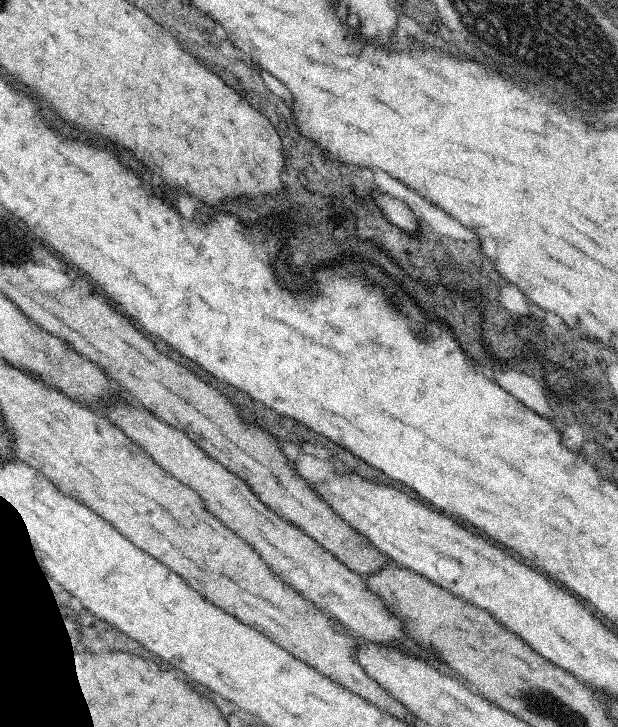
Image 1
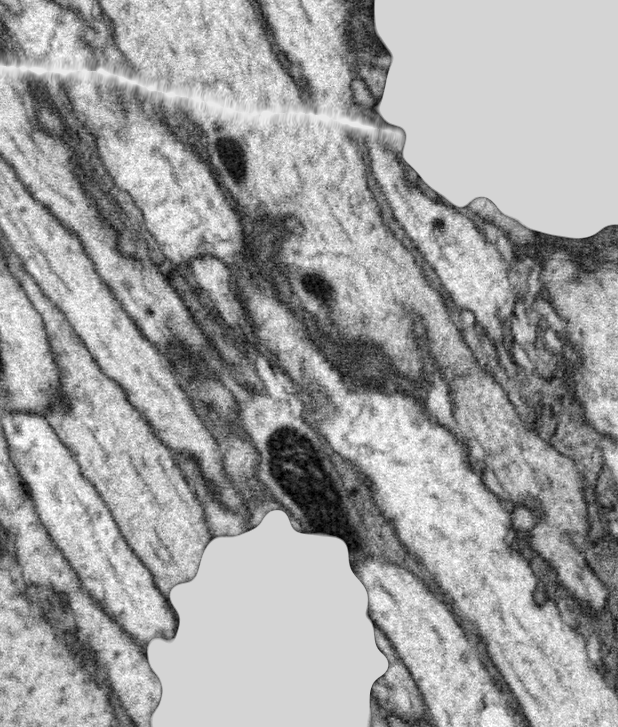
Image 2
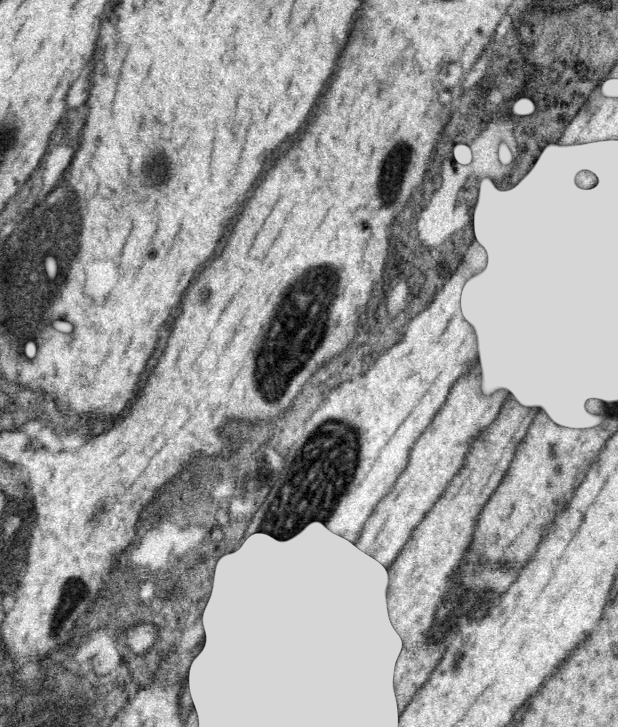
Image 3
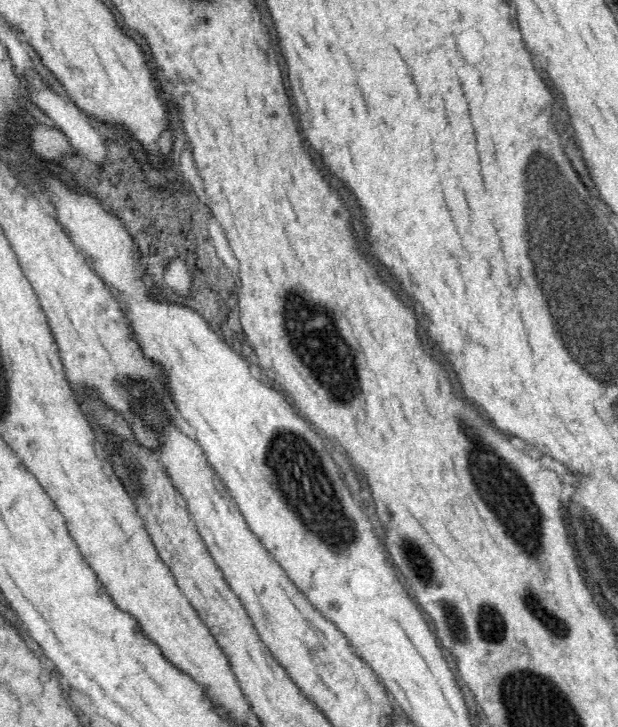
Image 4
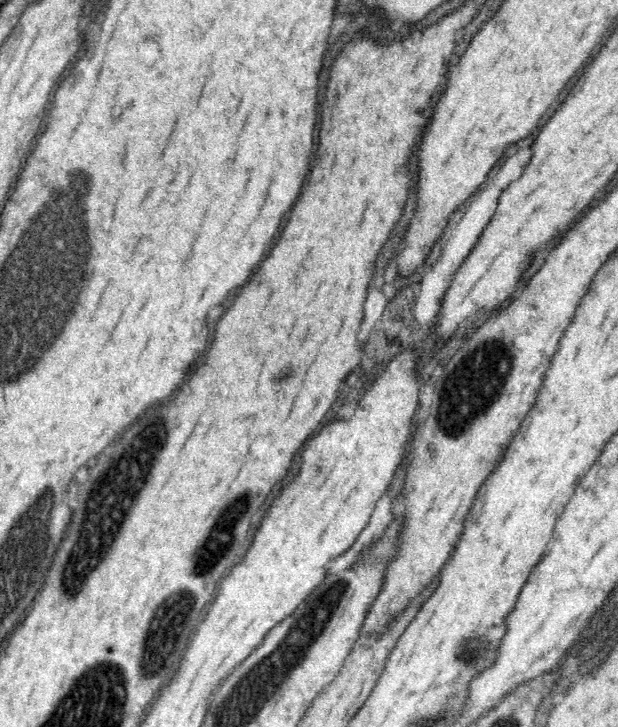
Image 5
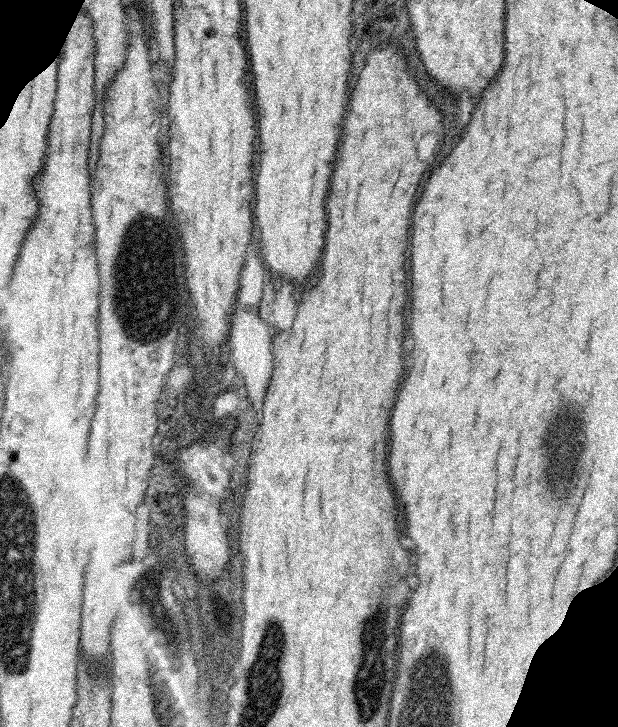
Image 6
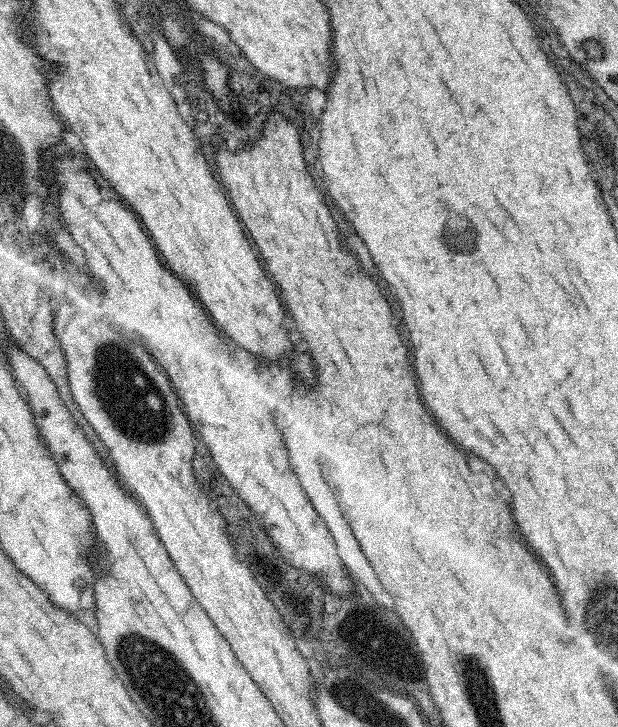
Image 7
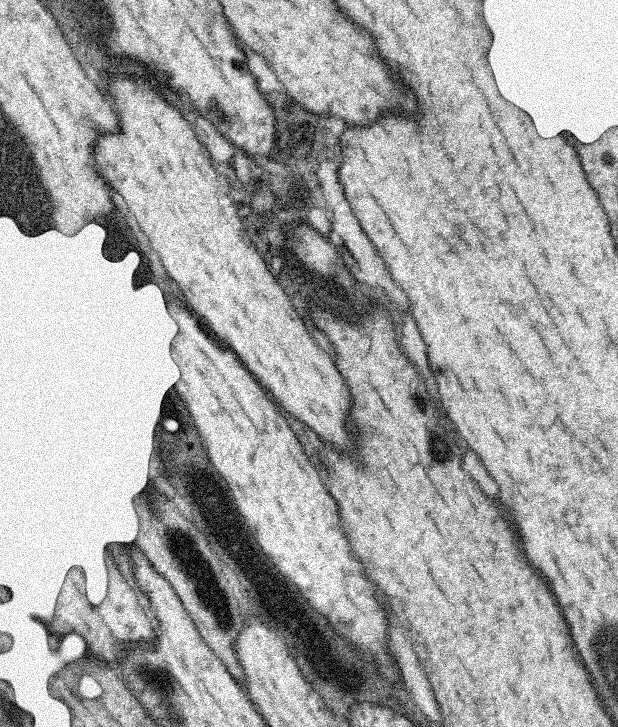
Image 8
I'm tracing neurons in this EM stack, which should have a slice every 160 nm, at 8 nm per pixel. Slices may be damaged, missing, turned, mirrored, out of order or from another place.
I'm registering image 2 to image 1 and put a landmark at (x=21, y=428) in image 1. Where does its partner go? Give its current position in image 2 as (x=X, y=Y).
(x=24, y=331)

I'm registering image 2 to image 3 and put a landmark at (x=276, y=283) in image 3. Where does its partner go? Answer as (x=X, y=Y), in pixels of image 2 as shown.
(x=349, y=284)

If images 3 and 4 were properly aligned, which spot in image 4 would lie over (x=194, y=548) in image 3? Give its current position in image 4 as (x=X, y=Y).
(x=423, y=548)

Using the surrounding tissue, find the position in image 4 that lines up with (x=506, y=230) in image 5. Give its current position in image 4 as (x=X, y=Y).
(x=111, y=230)

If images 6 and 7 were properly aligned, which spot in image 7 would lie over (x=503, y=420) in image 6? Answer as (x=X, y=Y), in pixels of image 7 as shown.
(x=502, y=301)

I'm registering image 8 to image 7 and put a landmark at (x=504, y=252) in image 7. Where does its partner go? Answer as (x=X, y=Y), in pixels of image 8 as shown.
(x=509, y=255)

